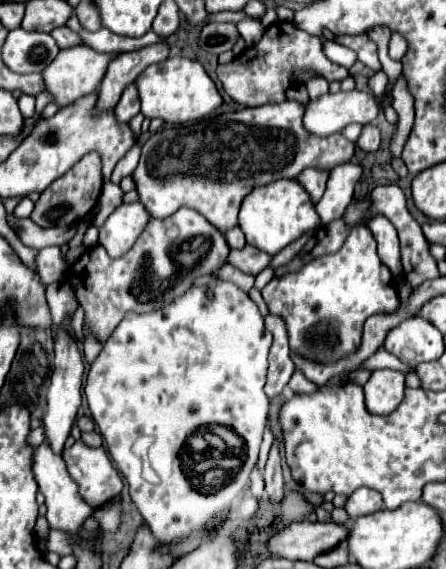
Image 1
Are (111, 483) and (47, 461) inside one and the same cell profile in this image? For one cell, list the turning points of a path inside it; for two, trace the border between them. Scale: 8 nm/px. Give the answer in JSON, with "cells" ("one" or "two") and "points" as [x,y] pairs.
{"cells":"two","points":[[62,456],[66,462],[70,477],[78,484],[78,491],[82,499],[95,510]]}

